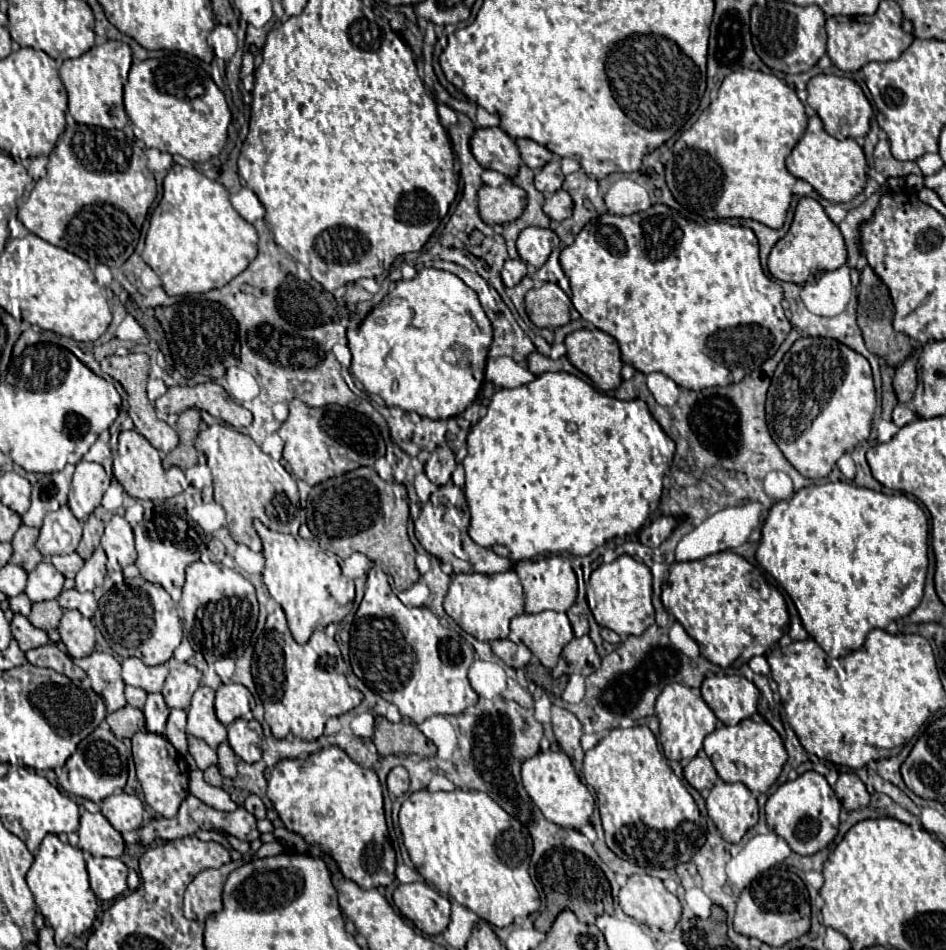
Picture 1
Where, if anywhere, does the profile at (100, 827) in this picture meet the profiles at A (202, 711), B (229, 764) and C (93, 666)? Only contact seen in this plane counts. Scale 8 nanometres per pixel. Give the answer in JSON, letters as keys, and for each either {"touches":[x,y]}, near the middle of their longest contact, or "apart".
{"A":"apart","B":"apart","C":"apart"}

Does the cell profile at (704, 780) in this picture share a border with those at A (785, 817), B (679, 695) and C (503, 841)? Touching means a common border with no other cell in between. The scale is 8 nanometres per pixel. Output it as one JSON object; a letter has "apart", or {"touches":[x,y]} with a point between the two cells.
{"A":"apart","B":{"touches":[692,758]},"C":"apart"}

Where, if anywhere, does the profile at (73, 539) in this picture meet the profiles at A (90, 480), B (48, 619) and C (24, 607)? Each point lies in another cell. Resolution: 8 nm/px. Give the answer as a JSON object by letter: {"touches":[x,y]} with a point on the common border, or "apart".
{"A":{"touches":[74,514]},"B":"apart","C":"apart"}

